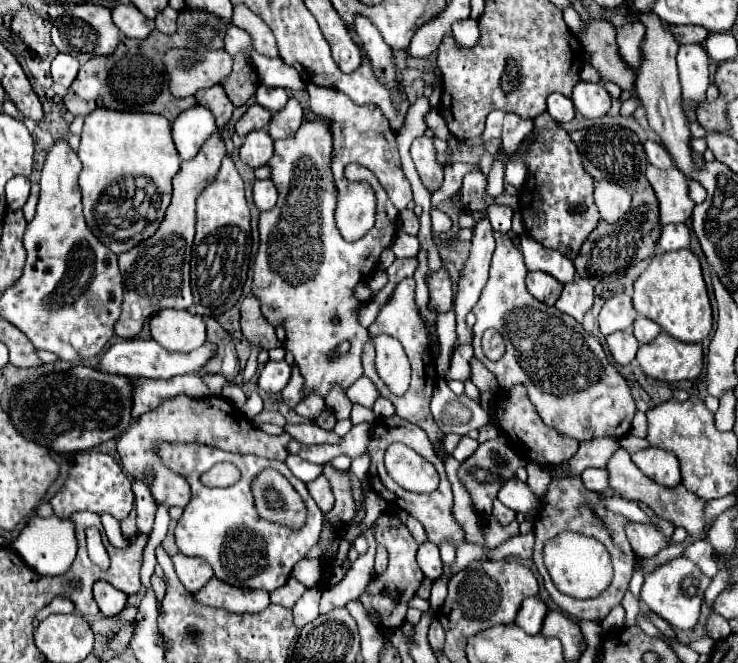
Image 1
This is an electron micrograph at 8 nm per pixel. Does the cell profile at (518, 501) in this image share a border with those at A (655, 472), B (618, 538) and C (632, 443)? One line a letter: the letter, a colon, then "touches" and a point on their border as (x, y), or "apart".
A: apart
B: touches (539, 506)
C: apart

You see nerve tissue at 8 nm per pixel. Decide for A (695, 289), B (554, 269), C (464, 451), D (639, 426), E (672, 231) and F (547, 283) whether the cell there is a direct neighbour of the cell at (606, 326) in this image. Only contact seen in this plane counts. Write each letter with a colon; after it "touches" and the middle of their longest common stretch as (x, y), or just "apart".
A: touches (633, 306)
B: apart
C: apart
D: apart
E: apart
F: apart

